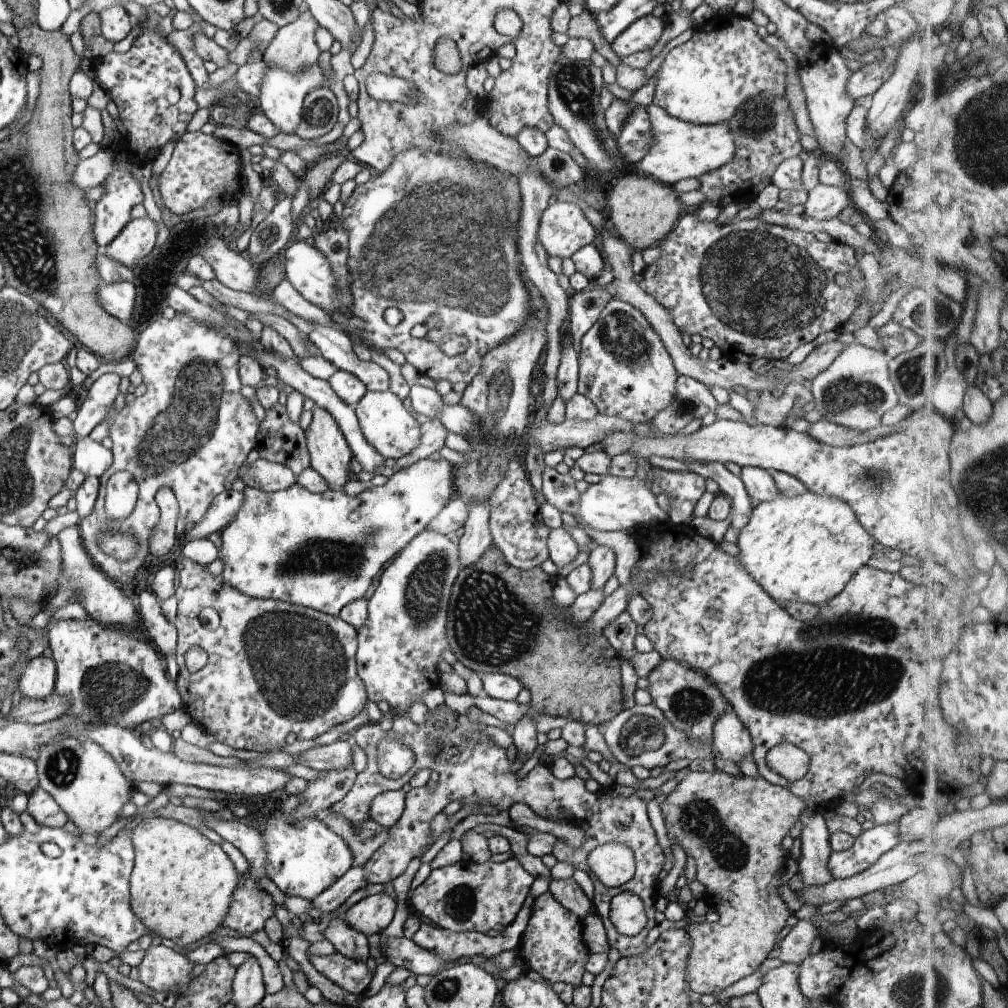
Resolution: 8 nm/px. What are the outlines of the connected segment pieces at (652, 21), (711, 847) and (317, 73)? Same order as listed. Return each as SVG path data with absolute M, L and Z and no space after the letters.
M648 15L633 22L623 30L612 42L616 54L625 57L638 51L646 51L658 42L665 27L660 18Z
M714 769L712 772L690 771L675 790L666 796L660 808L672 846L674 843L680 844L686 856L696 860L697 880L706 886L706 897L718 913L718 921L712 924L692 924L689 930L691 951L685 976L696 997L702 994L715 995L756 972L775 948L782 929L787 926L792 912L778 889L785 884L781 867L788 859L788 853L782 849L782 840L807 809L807 804L792 794L788 787L772 784L762 775L731 775Z
M314 63L304 71L298 71L292 74L286 71L284 67L278 65L267 64L267 73L261 86L261 93L257 101L257 109L270 119L281 132L286 134L293 134L296 127L300 124L303 112L303 102L308 91L314 85L325 85L330 78L332 78L332 70L322 69L319 63Z

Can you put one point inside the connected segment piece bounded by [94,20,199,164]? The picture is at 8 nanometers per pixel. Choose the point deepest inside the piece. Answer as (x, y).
(153, 89)

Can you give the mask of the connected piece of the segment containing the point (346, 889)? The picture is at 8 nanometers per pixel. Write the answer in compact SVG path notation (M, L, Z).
M352 867L343 877L340 877L333 885L330 885L328 889L321 892L310 902L323 914L334 912L354 894L355 890L362 887L362 880L364 879L363 867Z

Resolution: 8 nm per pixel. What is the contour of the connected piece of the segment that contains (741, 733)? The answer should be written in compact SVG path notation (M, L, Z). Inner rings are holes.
M730 707L713 726L711 742L714 756L733 760L736 764L753 754L753 742L748 730Z

